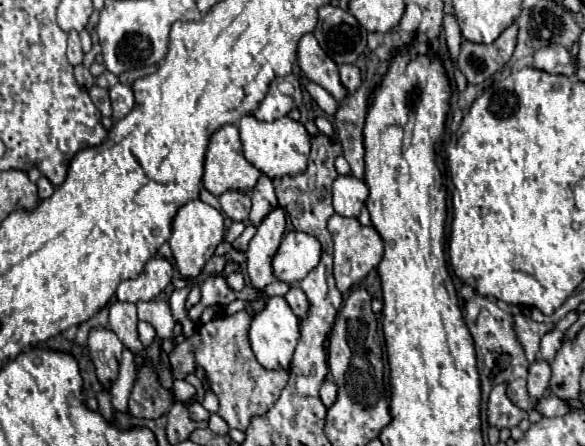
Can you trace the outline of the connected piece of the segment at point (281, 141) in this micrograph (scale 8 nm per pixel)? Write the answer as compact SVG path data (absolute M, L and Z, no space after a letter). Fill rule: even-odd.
M244 115L240 119L240 139L244 147L244 157L270 179L280 179L284 175L298 175L306 169L310 153L310 135L300 121L280 117L272 123L266 123L258 121L254 115Z

